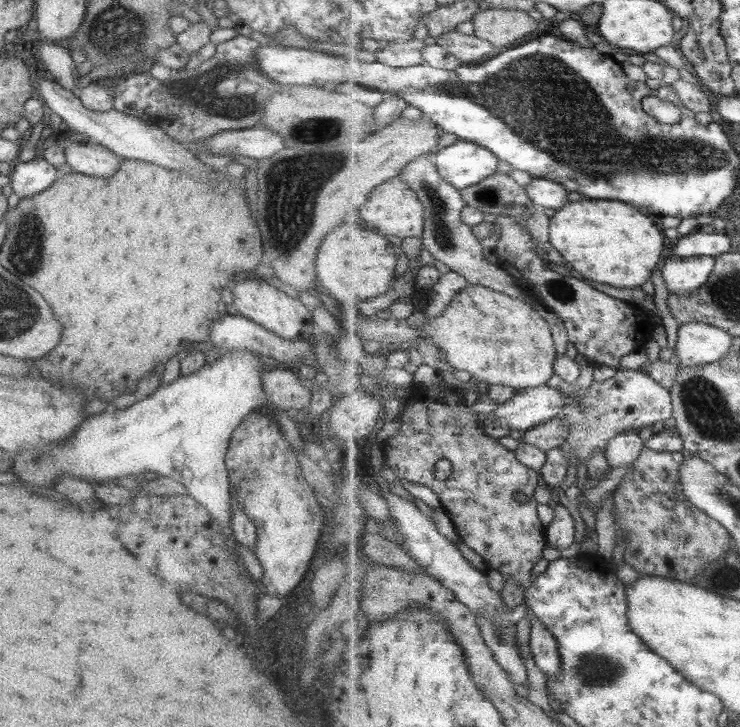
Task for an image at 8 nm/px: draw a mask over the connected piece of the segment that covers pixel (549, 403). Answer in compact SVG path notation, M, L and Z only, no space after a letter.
M543 385L520 391L513 400L493 410L489 417L508 422L513 430L528 432L555 419L568 402L564 392Z

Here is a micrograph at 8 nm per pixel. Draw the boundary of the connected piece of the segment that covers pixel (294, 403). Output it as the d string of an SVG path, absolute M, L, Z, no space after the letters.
M273 367L262 374L262 387L264 396L268 397L271 408L290 411L292 409L301 409L308 407L311 401L312 392L300 384L299 375L291 372L287 367Z

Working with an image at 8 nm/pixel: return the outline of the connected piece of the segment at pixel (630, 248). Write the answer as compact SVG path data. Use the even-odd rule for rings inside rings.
M612 199L570 202L553 216L551 244L586 278L618 289L642 286L668 258L664 232L642 212Z

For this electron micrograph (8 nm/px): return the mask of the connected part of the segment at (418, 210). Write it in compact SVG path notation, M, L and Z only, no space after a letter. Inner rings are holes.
M401 177L381 184L371 194L366 206L361 210L361 221L368 227L403 238L422 238L426 226L425 206L420 195L412 190Z

